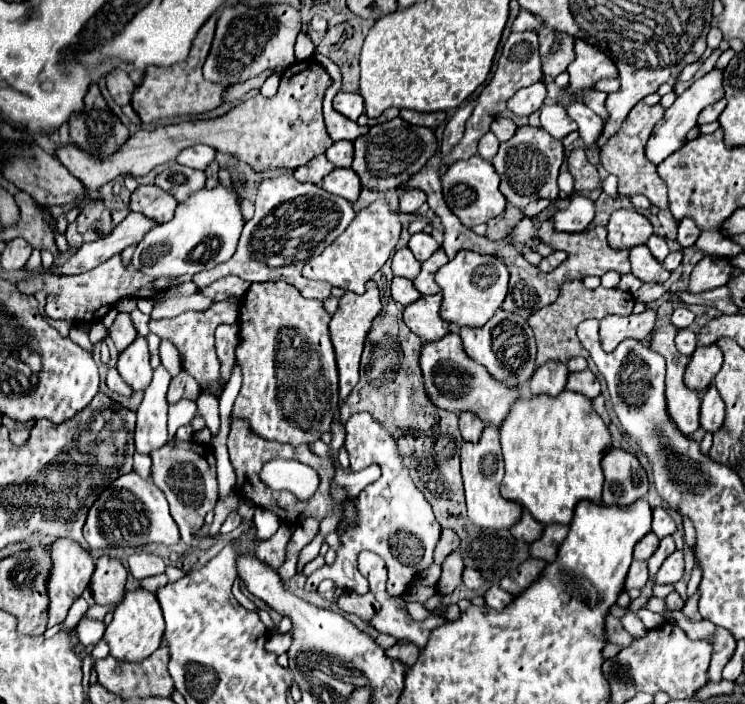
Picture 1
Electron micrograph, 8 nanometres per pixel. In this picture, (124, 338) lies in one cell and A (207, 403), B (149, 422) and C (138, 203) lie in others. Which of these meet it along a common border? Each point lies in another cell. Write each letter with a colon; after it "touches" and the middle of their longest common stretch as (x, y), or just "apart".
A: apart
B: apart
C: apart

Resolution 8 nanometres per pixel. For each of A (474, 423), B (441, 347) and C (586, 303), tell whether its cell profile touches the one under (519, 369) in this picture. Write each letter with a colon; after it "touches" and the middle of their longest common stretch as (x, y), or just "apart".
A: apart
B: touches (482, 364)
C: touches (534, 341)

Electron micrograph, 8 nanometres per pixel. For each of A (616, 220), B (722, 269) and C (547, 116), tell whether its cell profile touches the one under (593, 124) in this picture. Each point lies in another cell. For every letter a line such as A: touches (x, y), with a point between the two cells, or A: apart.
A: apart
B: apart
C: touches (571, 118)

